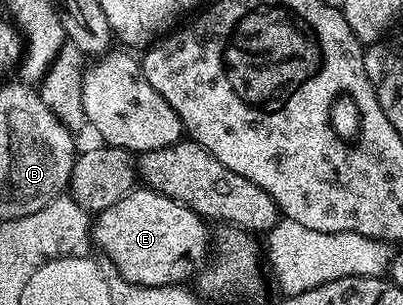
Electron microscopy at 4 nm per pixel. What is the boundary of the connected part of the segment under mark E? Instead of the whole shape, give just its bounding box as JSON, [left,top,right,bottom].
[93,188,212,286]

